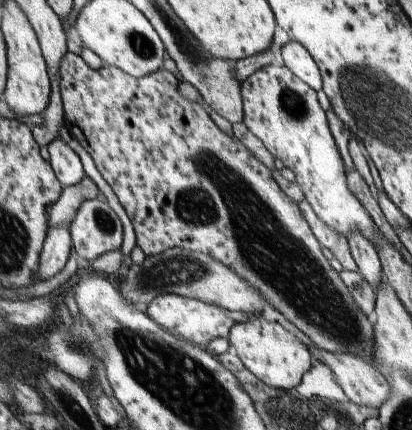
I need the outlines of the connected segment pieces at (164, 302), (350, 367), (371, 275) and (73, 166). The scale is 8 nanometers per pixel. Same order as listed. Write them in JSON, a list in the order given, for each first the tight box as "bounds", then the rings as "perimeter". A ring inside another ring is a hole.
[{"bounds":[145,294,235,346],"perimeter":[[[177,294],[156,296],[153,302],[148,304],[145,313],[154,322],[159,322],[164,330],[170,331],[170,334],[184,338],[184,340],[188,340],[196,346],[208,346],[208,342],[214,340],[214,338],[227,338],[235,324],[234,320],[226,314],[226,309]]]},{"bounds":[286,322,392,410],"perimeter":[[[286,322],[286,326],[288,326],[288,330],[292,330],[292,334],[296,334],[296,336],[312,350],[312,354],[318,356],[317,359],[322,362],[322,364],[326,364],[326,366],[330,368],[337,378],[337,383],[340,384],[349,400],[359,406],[368,406],[368,408],[380,410],[380,406],[390,398],[390,390],[392,390],[390,384],[388,384],[385,376],[367,360],[364,360],[362,357],[358,358],[358,356],[354,356],[354,354],[346,354],[344,351],[334,352],[334,354],[332,354],[332,352],[320,350],[320,348],[316,348],[316,346],[312,344],[312,340],[310,340],[306,334],[302,334],[292,322]]]},{"bounds":[347,232,383,289],"perimeter":[[[358,232],[348,234],[347,241],[358,268],[357,271],[364,277],[366,282],[371,284],[373,289],[378,289],[383,272],[375,246]]]},{"bounds":[47,138,84,189],"perimeter":[[[62,138],[54,139],[47,148],[49,161],[64,189],[78,184],[84,178],[84,168],[78,154]]]}]

